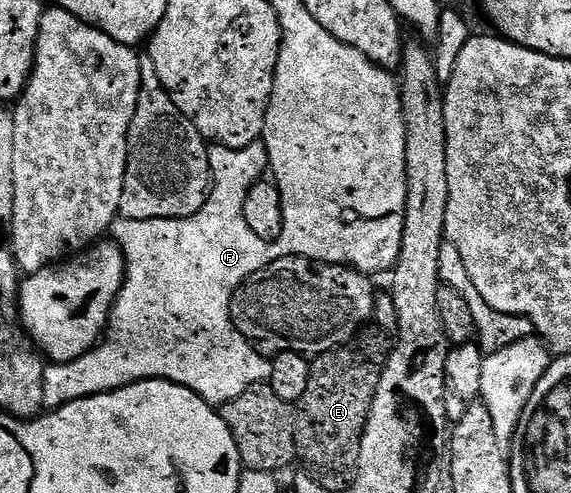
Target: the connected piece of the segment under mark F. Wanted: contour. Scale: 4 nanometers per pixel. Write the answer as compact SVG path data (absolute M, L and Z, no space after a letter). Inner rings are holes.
M324 33L319 35L320 37L288 37L283 36L280 42L280 53L278 59L278 66L275 68L274 75L274 87L272 88L272 94L270 95L270 103L268 104L268 110L266 111L266 119L264 120L264 132L262 134L262 140L251 141L249 145L243 145L240 149L231 149L225 145L213 144L208 151L208 158L210 159L210 171L212 172L212 183L208 190L208 197L206 203L194 214L192 217L175 217L174 219L126 219L120 217L112 224L110 230L111 240L115 241L120 246L122 252L124 252L124 286L120 288L120 294L116 296L116 301L112 304L112 314L108 316L108 324L99 340L99 342L93 345L92 349L88 353L84 353L78 359L73 361L61 361L59 363L52 363L44 370L44 403L49 410L62 407L66 403L71 401L77 401L83 397L89 397L95 393L109 393L111 389L121 389L127 385L133 385L139 381L173 381L179 385L185 385L190 391L194 391L199 395L203 401L207 401L209 405L213 407L223 407L226 403L230 403L234 399L238 399L238 395L242 395L250 387L255 385L263 385L271 378L272 375L272 362L266 356L263 357L259 353L257 346L253 342L249 341L247 337L243 337L237 330L236 325L232 321L232 294L236 292L236 288L245 281L252 274L256 274L262 269L262 267L268 266L272 262L276 262L280 258L284 257L313 257L316 261L325 261L326 263L334 263L335 265L348 265L352 269L358 269L362 273L369 275L377 275L376 273L387 274L389 271L396 268L396 260L400 254L400 248L402 247L402 227L404 226L404 216L406 215L406 127L404 126L404 116L402 115L402 103L400 102L400 87L397 78L393 76L387 69L381 69L379 65L375 65L370 59L366 59L366 55L362 55L362 51L358 51L350 44L342 43L341 40L334 39L334 35ZM268 165L272 168L270 173L271 180L275 181L278 191L280 192L280 202L282 203L282 227L280 232L273 239L264 238L257 235L257 233L251 230L249 223L246 222L246 215L244 208L246 207L246 195L250 191L250 187L255 181L261 180L265 176L264 173L268 169Z

